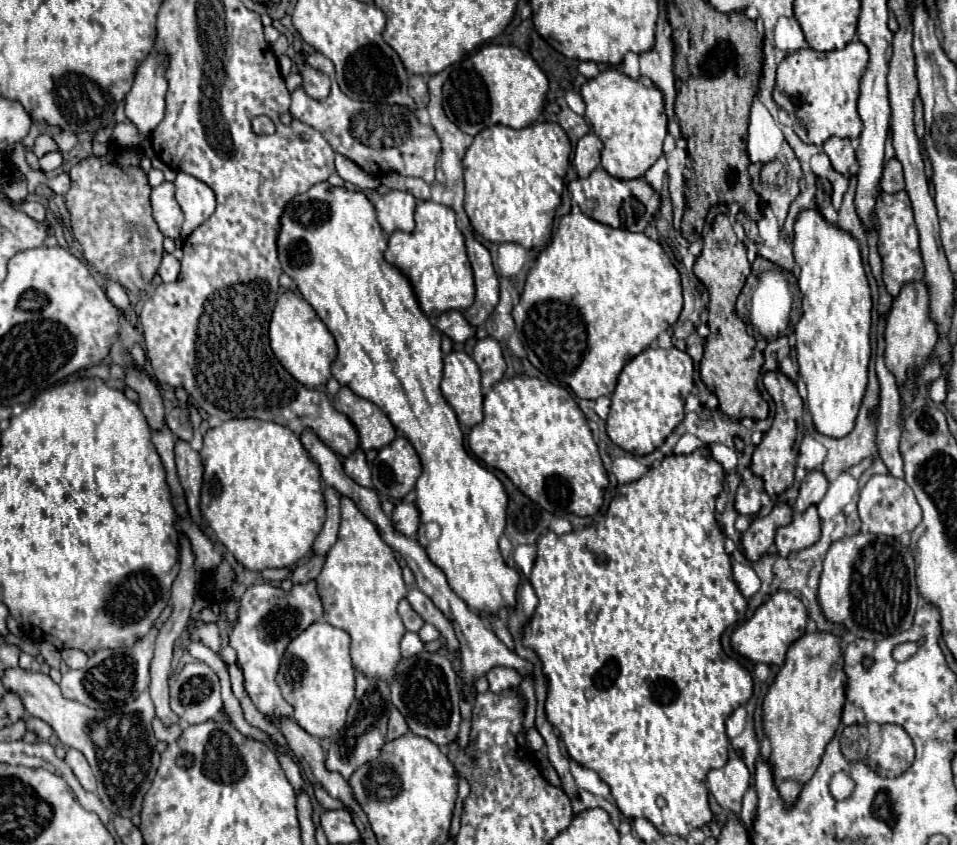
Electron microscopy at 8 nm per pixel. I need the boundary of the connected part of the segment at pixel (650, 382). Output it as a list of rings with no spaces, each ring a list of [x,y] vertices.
[[[647,348],[631,358],[619,374],[617,388],[611,394],[611,412],[607,418],[609,438],[633,456],[651,454],[685,416],[685,398],[693,390],[693,360],[677,348]]]

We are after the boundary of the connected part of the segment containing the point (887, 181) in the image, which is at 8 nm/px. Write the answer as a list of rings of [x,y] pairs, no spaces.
[[[896,157],[889,160],[885,165],[879,188],[881,190],[903,190],[905,188],[903,168]]]

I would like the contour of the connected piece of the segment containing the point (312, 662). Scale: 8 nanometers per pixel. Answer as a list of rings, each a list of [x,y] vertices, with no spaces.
[[[313,622],[293,638],[283,654],[277,686],[285,702],[293,706],[293,720],[311,736],[329,738],[341,730],[355,696],[355,668],[349,656],[349,634],[327,622]]]

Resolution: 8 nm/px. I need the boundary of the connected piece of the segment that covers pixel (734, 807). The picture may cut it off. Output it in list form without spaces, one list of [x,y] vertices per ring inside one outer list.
[[[733,754],[723,768],[715,768],[707,774],[707,788],[721,808],[739,814],[741,798],[749,788],[749,778],[745,762]]]

